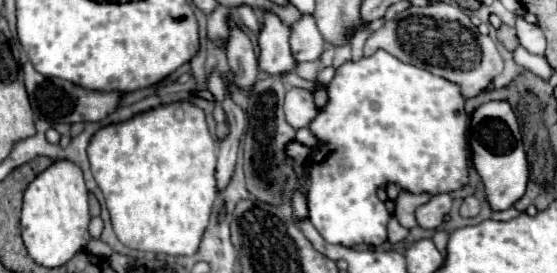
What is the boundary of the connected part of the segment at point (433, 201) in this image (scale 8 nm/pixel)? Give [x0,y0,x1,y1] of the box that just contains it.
[416,194,452,230]

